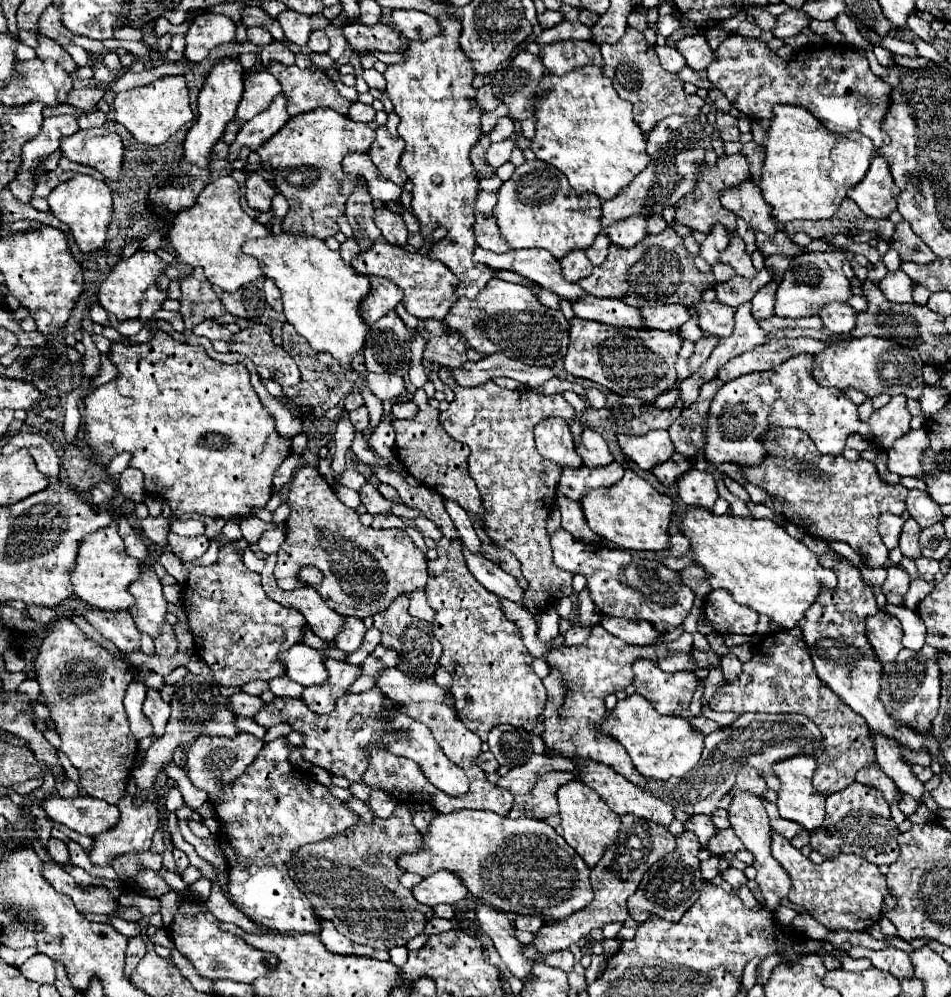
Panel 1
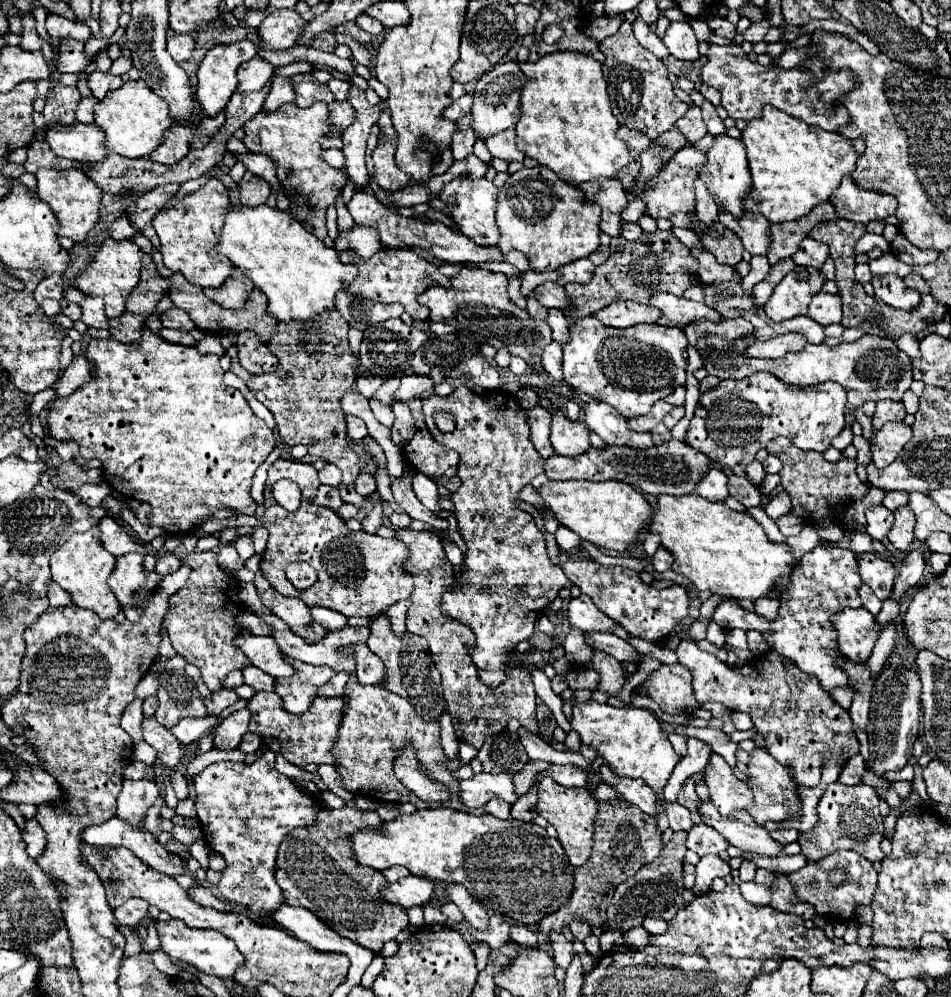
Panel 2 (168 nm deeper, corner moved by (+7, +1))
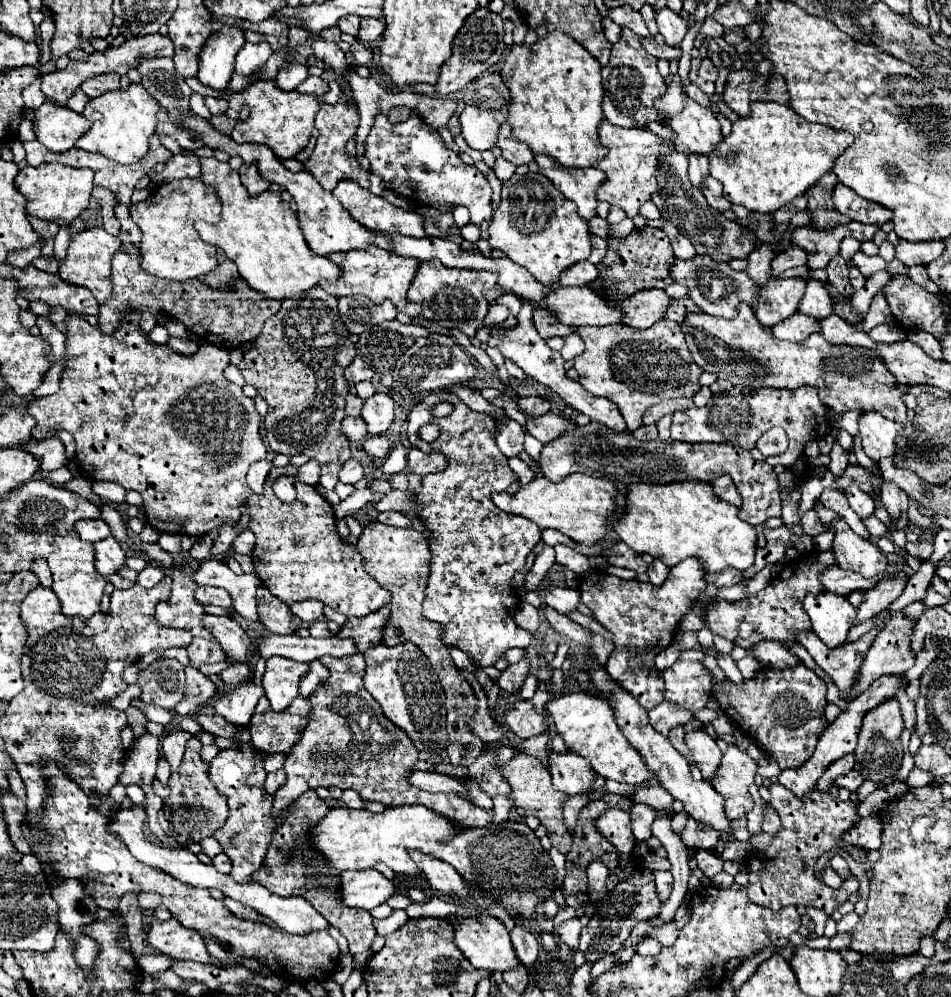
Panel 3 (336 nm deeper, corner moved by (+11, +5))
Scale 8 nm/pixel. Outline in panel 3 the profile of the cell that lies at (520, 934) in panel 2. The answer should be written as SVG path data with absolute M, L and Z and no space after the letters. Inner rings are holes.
M515 926L511 930L511 942L513 942L513 948L515 948L515 954L517 954L519 962L525 968L531 968L533 962L537 960L537 956L539 956L539 942L537 942L537 938L529 930L525 930L521 926Z

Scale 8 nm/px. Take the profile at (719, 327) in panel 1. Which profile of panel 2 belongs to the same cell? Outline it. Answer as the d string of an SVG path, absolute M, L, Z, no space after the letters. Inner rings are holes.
M655 294L655 298L651 298L651 306L663 310L663 318L659 318L661 326L685 328L695 320L721 320L721 314L717 314L717 310L709 308L707 304L687 298L675 298L673 294Z

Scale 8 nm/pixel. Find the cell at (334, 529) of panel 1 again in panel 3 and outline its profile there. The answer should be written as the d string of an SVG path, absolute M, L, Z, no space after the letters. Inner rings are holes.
M291 464L285 468L273 468L267 476L265 494L253 494L245 500L249 506L247 528L255 534L253 564L263 586L287 606L313 598L331 606L335 612L345 614L347 618L361 618L381 606L387 606L391 594L387 594L387 590L383 590L363 570L363 560L355 546L345 544L337 534L333 506L315 490L315 486L301 482L295 482L297 498L291 504L281 502L273 492L273 480L281 474L295 476L297 468Z

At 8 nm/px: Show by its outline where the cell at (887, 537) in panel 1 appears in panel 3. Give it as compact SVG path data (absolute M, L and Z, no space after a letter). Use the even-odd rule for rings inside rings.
M851 484L851 486L845 490L845 496L847 496L847 500L849 500L849 506L851 506L861 518L873 514L873 510L875 510L873 498L871 498L867 492L863 492L857 484Z

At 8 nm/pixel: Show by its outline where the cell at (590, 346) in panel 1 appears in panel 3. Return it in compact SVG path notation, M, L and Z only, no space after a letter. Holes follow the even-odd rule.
M663 318L647 330L635 330L623 324L603 328L579 326L579 336L587 346L587 350L575 358L579 384L593 396L615 402L629 432L643 424L643 414L653 404L669 398L693 398L701 388L699 376L703 370L695 364L677 322Z

